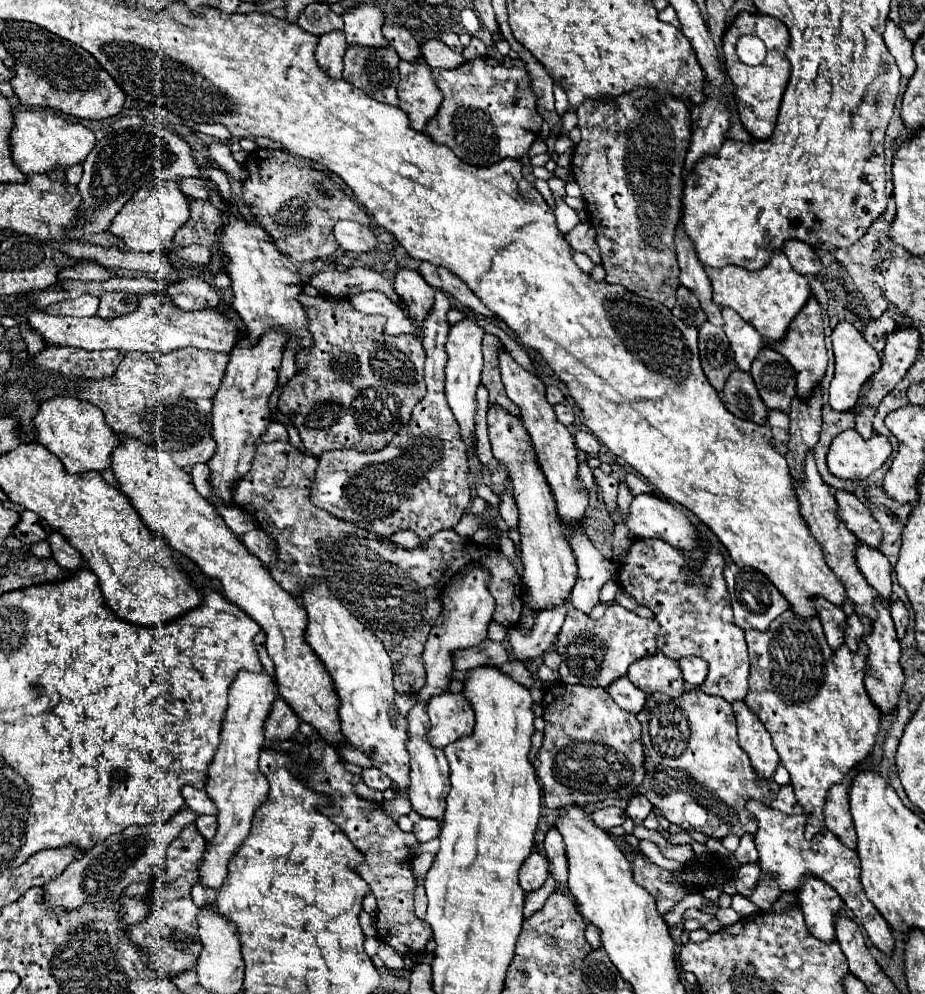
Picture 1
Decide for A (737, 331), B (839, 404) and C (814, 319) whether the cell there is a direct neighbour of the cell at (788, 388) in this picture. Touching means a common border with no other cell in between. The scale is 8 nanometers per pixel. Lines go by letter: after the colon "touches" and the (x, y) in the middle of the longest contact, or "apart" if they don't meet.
A: touches (756, 358)
B: apart
C: touches (789, 364)

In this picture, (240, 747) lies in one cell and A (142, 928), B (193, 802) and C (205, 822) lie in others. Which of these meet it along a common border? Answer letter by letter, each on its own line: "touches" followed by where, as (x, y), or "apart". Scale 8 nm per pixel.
A: touches (201, 861)
B: touches (212, 801)
C: touches (215, 831)

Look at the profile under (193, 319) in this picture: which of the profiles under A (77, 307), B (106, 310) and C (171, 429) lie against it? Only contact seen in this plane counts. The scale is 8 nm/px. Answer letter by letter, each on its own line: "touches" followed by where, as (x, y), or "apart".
A: touches (67, 315)
B: touches (118, 316)
C: touches (176, 350)

